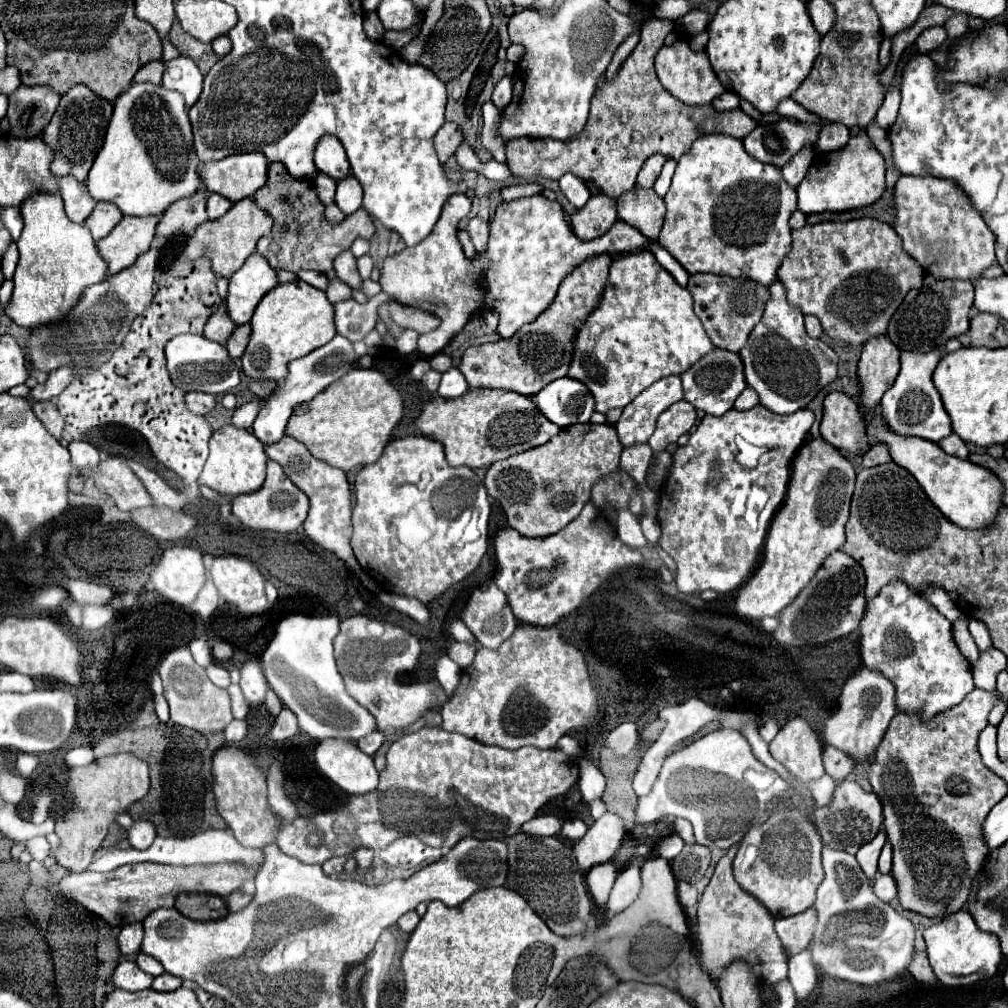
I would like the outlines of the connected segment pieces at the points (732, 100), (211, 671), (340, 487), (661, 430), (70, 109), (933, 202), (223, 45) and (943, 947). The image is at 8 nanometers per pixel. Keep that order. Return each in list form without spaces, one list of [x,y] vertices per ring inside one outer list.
[[[731,91],[729,93],[723,93],[721,97],[713,99],[711,107],[715,111],[731,111],[731,109],[737,109],[739,107],[739,97],[735,93],[731,93]]]
[[[213,663],[213,665],[209,665],[209,667],[207,667],[207,675],[209,675],[209,679],[211,679],[211,681],[213,681],[217,687],[223,687],[223,689],[227,689],[227,687],[231,685],[229,671],[227,671],[225,667],[217,665],[217,663]]]
[[[283,437],[277,445],[267,445],[265,453],[269,459],[277,461],[285,475],[309,497],[309,515],[303,523],[303,529],[307,533],[309,539],[313,539],[317,545],[321,545],[323,549],[335,553],[339,559],[343,559],[347,565],[357,565],[355,555],[351,551],[349,539],[351,539],[351,489],[347,483],[347,477],[341,469],[335,469],[319,459],[315,459],[305,445],[301,445],[299,441],[291,439],[291,437]]]
[[[677,401],[669,409],[665,409],[659,415],[657,429],[649,439],[649,447],[653,449],[653,453],[663,451],[667,445],[675,443],[683,433],[691,431],[695,419],[697,419],[695,407],[687,401]]]
[[[73,85],[63,97],[61,103],[43,131],[43,141],[53,147],[55,161],[51,163],[51,173],[55,177],[73,175],[77,181],[85,181],[87,173],[95,161],[97,151],[101,149],[107,133],[107,125],[111,121],[113,105],[103,97],[89,91],[85,85]]]
[[[899,177],[895,185],[895,209],[897,209],[897,219],[895,219],[895,231],[903,241],[903,249],[917,259],[919,265],[923,265],[927,275],[933,277],[943,277],[943,279],[979,279],[981,271],[991,267],[995,263],[995,235],[991,229],[985,225],[983,217],[973,211],[969,205],[969,199],[961,195],[961,189],[953,185],[953,181],[945,179],[935,179],[935,177]]]
[[[227,35],[217,37],[211,45],[213,45],[213,51],[215,51],[215,55],[217,55],[217,57],[225,57],[225,55],[231,51],[231,41],[229,41],[229,37],[227,37]]]
[[[963,909],[945,919],[937,925],[925,929],[925,943],[929,963],[943,985],[949,987],[965,987],[975,981],[993,977],[999,963],[1001,963],[1001,947],[993,933],[979,931],[973,917]]]

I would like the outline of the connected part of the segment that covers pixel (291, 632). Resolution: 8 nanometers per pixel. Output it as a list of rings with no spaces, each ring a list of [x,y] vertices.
[[[289,615],[277,629],[275,637],[267,645],[261,663],[263,673],[271,689],[279,695],[283,705],[291,709],[299,719],[301,733],[315,741],[325,739],[349,739],[359,741],[379,731],[377,721],[367,709],[363,709],[347,691],[343,677],[337,671],[333,657],[333,637],[339,633],[339,619]]]

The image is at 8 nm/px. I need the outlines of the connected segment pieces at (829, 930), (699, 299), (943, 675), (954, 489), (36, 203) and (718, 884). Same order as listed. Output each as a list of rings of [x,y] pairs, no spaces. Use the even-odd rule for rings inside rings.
[[[823,845],[823,869],[825,879],[817,889],[815,901],[819,921],[811,941],[815,965],[831,977],[865,987],[879,987],[907,973],[915,955],[913,923],[873,895],[871,885],[853,855]]]
[[[711,273],[691,275],[687,289],[695,301],[695,315],[701,319],[705,333],[709,335],[713,345],[721,349],[729,349],[733,353],[739,353],[743,349],[749,333],[759,323],[761,313],[765,311],[765,305],[771,297],[769,289],[753,279],[747,277],[735,279],[735,277],[711,275]]]
[[[891,583],[867,603],[861,621],[861,657],[867,669],[883,673],[895,685],[901,713],[917,713],[923,721],[959,705],[975,689],[971,663],[955,645],[951,623],[905,583]]]
[[[877,409],[873,417],[873,429],[875,437],[889,445],[891,459],[905,467],[923,487],[927,497],[933,501],[933,505],[957,527],[961,529],[985,529],[991,527],[999,515],[999,509],[1003,507],[1003,481],[991,473],[985,467],[973,465],[967,459],[957,459],[953,455],[947,455],[937,443],[919,439],[919,437],[897,437],[895,433],[889,433],[885,425],[881,425],[881,411]]]
[[[39,193],[29,197],[21,205],[21,215],[25,227],[17,241],[19,263],[13,275],[15,289],[3,313],[25,329],[37,329],[67,317],[83,291],[107,277],[107,261],[95,247],[89,229],[69,221],[59,195]]]
[[[733,845],[719,859],[711,881],[699,899],[699,907],[697,907],[699,961],[705,967],[705,971],[711,973],[711,979],[717,981],[723,969],[731,961],[743,959],[753,967],[755,975],[761,981],[775,985],[777,981],[787,977],[787,955],[773,929],[773,917],[767,913],[761,901],[757,901],[753,895],[745,893],[741,885],[737,885],[731,873],[731,863],[735,855],[737,855],[737,845]]]

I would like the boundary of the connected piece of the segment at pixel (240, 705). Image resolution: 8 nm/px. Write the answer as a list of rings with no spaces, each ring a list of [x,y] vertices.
[[[231,685],[227,691],[229,691],[229,695],[231,695],[235,719],[245,719],[247,713],[249,713],[249,703],[245,701],[245,697],[243,697],[243,693],[241,693],[241,687],[239,687],[239,685]]]

